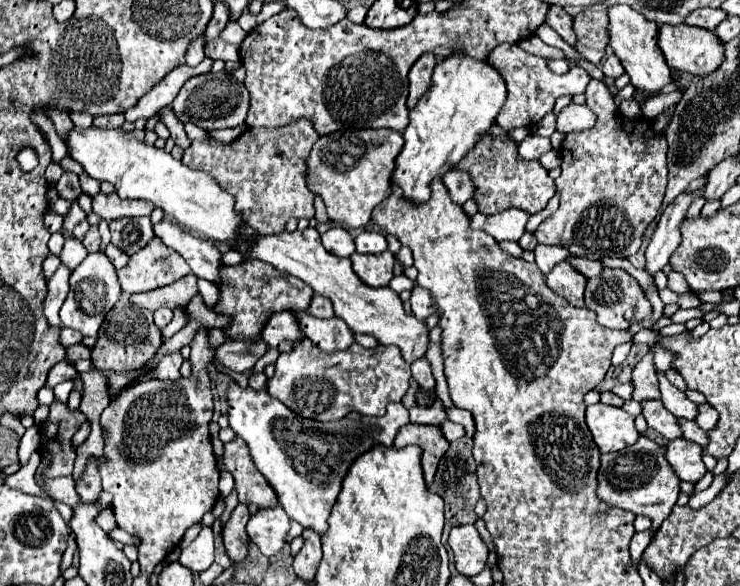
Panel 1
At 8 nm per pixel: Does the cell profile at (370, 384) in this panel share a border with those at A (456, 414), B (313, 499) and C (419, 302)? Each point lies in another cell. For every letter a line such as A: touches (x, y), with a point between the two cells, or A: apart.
A: apart
B: touches (300, 414)
C: apart

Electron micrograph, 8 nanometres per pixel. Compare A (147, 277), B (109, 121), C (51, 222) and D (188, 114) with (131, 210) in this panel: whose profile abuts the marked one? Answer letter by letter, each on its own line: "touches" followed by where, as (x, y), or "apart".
A: apart
B: apart
C: apart
D: apart

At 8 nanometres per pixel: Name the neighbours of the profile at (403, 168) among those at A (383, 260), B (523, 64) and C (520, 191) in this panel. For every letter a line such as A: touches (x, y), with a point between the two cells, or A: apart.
A: apart
B: touches (504, 82)
C: touches (474, 145)

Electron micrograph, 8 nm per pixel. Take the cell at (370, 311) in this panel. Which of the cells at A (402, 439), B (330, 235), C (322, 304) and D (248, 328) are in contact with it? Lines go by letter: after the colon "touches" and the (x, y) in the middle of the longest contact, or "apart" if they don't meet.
A: apart
B: touches (331, 252)
C: touches (329, 300)
D: touches (283, 272)

